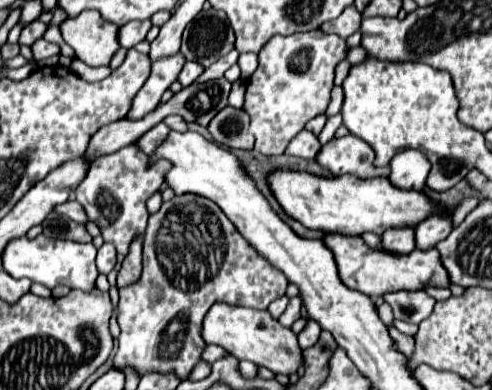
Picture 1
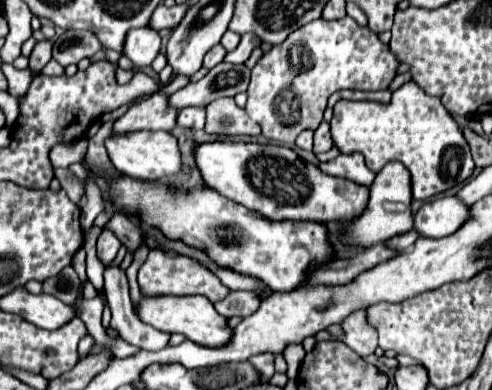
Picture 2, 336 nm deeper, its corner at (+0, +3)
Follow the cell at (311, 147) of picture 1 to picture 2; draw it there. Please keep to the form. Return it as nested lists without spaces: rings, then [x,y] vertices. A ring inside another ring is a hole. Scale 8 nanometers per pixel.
[[[322,121],[320,127],[314,131],[314,153],[328,151],[328,149],[332,149],[332,145],[334,145],[334,141],[330,135],[330,125],[326,121]]]

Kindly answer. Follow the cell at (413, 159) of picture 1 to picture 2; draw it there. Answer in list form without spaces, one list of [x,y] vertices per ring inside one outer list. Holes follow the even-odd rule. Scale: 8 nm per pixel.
[[[392,161],[392,163],[386,163],[382,167],[382,171],[376,175],[374,183],[370,185],[370,201],[368,201],[368,207],[366,211],[350,221],[350,239],[360,245],[360,247],[368,247],[368,245],[374,245],[374,243],[382,243],[394,235],[400,235],[400,233],[406,233],[412,229],[412,209],[410,209],[410,203],[412,203],[412,181],[410,181],[410,171],[398,163],[398,161]]]

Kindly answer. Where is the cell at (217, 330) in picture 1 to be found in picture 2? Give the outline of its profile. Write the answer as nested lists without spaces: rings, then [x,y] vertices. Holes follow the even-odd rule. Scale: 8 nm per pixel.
[[[192,295],[192,297],[142,297],[138,307],[138,317],[156,327],[158,331],[166,333],[182,333],[190,341],[202,345],[202,347],[224,347],[232,339],[232,327],[228,325],[228,319],[224,315],[218,315],[214,309],[214,303],[206,299],[204,295]]]

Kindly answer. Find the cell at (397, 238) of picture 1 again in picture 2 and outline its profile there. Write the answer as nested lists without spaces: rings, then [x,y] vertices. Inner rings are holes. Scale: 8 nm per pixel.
[[[442,197],[424,203],[414,215],[414,229],[422,237],[446,237],[452,235],[468,215],[468,207],[456,197]]]

